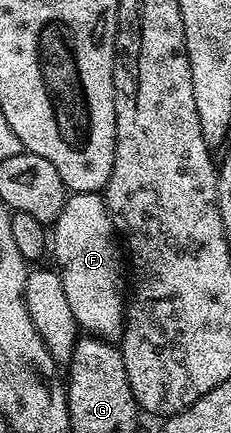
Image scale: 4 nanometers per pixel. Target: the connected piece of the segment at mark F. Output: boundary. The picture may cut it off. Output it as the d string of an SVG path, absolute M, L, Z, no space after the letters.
M93 191L68 194L53 224L53 255L54 251L60 263L65 298L69 300L69 309L73 309L75 322L88 336L118 340L123 334L125 318L125 267L119 264L121 247L102 194Z

